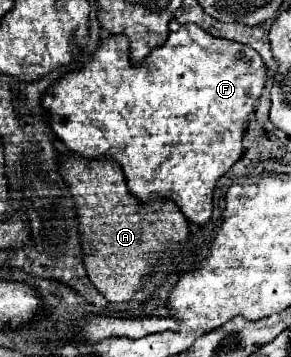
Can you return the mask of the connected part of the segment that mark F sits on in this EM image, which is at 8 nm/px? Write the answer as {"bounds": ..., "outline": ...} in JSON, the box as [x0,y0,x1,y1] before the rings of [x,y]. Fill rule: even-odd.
{"bounds":[42,25,266,225],"outline":[[[182,25],[178,31],[170,31],[166,43],[162,47],[154,49],[140,65],[132,65],[130,63],[129,40],[124,34],[102,37],[100,43],[98,43],[98,49],[92,55],[92,59],[82,69],[66,73],[62,79],[58,79],[44,93],[44,97],[42,97],[42,109],[48,113],[48,123],[50,123],[52,131],[56,133],[56,137],[68,149],[72,149],[72,151],[76,151],[76,153],[80,153],[84,157],[110,155],[114,161],[118,161],[122,165],[128,189],[138,199],[148,201],[152,195],[168,197],[168,199],[172,199],[180,207],[180,211],[186,215],[188,221],[192,221],[196,225],[204,225],[210,219],[210,215],[212,215],[212,191],[214,191],[216,181],[242,157],[244,121],[250,119],[250,115],[254,113],[254,107],[256,107],[258,97],[262,95],[264,83],[266,83],[266,69],[264,69],[264,63],[262,63],[260,55],[252,47],[246,47],[246,45],[236,43],[236,41],[226,41],[226,39],[212,37],[208,31],[200,29],[198,25]]]}

